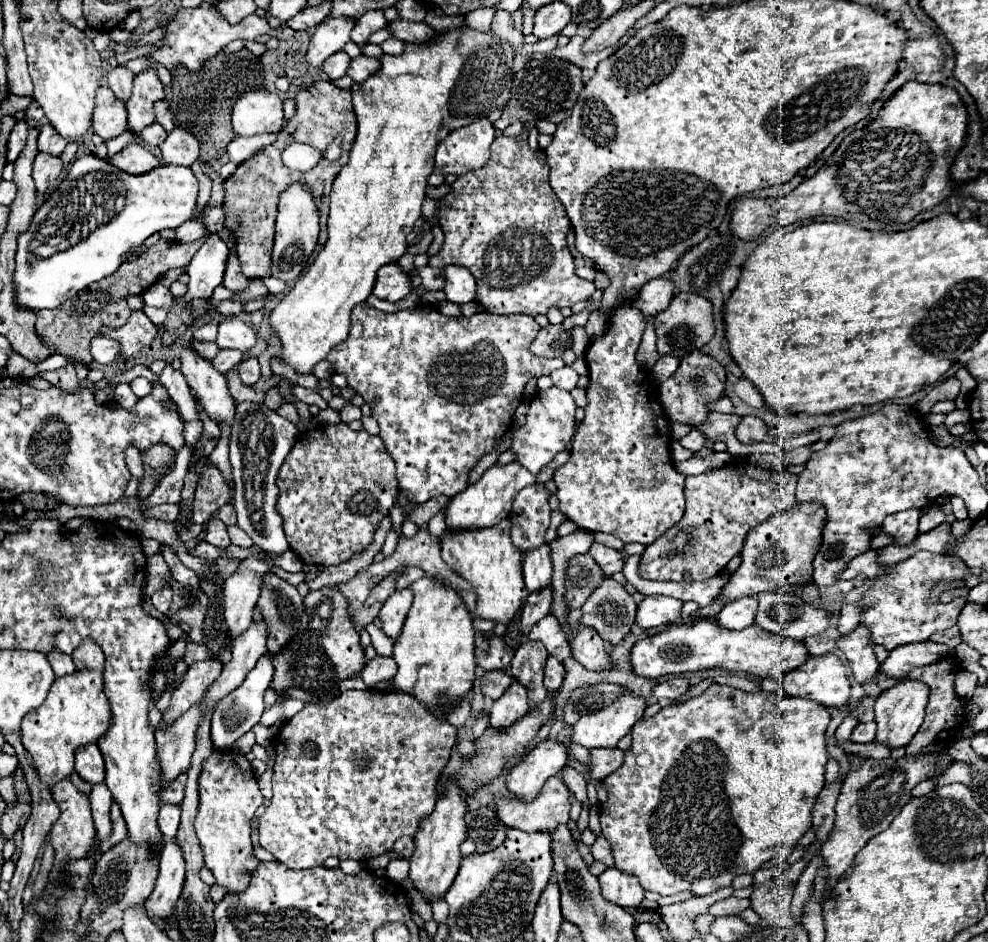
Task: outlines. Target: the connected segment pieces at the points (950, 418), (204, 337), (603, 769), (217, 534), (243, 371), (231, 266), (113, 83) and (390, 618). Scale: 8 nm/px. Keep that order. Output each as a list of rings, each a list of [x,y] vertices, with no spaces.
[[[953,410],[945,416],[945,428],[953,428],[959,422],[969,422],[969,410]]]
[[[211,320],[203,326],[199,326],[195,332],[193,332],[193,338],[199,340],[199,342],[213,342],[217,338],[217,320]]]
[[[611,748],[611,750],[591,750],[591,778],[605,778],[607,774],[611,774],[613,770],[617,770],[623,764],[623,756],[625,752],[619,748]]]
[[[211,518],[209,522],[207,522],[207,536],[205,536],[205,540],[209,542],[209,544],[213,544],[213,546],[217,546],[217,548],[227,548],[229,546],[229,534],[227,534],[227,526],[219,520],[219,518]]]
[[[251,356],[251,358],[245,358],[239,366],[237,366],[237,374],[239,374],[239,378],[241,378],[241,382],[243,384],[247,384],[247,386],[253,386],[257,380],[259,380],[259,362],[257,362],[257,358],[255,356]]]
[[[231,250],[229,252],[229,258],[227,258],[227,268],[225,268],[225,278],[223,278],[223,286],[233,290],[233,292],[239,292],[243,288],[247,288],[249,280],[241,274],[241,268],[239,268],[239,260],[237,260],[237,254]]]
[[[117,66],[117,68],[113,68],[107,74],[107,80],[109,80],[109,88],[113,90],[113,94],[121,102],[129,102],[129,98],[131,98],[131,86],[133,86],[133,74],[127,68]]]
[[[403,588],[403,590],[395,590],[389,600],[383,604],[381,612],[379,612],[379,618],[383,620],[383,632],[391,638],[397,638],[401,628],[403,628],[403,622],[405,622],[405,616],[411,608],[411,602],[413,602],[413,594],[409,588]]]

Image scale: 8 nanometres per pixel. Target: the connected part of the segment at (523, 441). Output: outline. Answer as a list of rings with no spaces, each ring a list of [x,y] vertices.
[[[549,388],[543,390],[535,396],[531,402],[531,408],[527,412],[527,422],[523,426],[515,426],[511,430],[513,440],[511,440],[511,452],[515,454],[515,462],[525,466],[531,474],[539,474],[539,470],[549,464],[555,454],[567,448],[575,434],[575,402],[569,392],[559,390],[559,388]]]

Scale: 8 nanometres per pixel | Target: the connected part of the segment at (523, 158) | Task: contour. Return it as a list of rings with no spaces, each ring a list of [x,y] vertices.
[[[527,132],[515,138],[495,138],[489,162],[479,170],[461,174],[451,184],[449,194],[439,200],[437,218],[445,232],[445,242],[441,250],[429,258],[429,266],[467,266],[477,282],[475,300],[491,314],[547,314],[551,308],[573,308],[577,302],[587,302],[597,290],[593,282],[575,274],[573,256],[565,242],[569,218],[549,186],[549,166],[545,162],[545,154],[529,150]]]

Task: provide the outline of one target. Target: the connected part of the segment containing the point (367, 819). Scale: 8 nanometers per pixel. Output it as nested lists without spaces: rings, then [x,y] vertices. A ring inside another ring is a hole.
[[[375,688],[369,690],[345,690],[343,696],[333,700],[329,706],[307,704],[301,712],[297,712],[291,720],[287,720],[277,736],[275,736],[275,764],[273,764],[273,798],[265,812],[259,816],[259,842],[265,850],[269,850],[279,862],[287,868],[313,868],[323,864],[325,858],[337,856],[339,860],[369,860],[373,856],[381,856],[393,850],[393,844],[401,836],[413,836],[419,832],[419,824],[425,816],[429,816],[437,802],[437,778],[445,764],[449,762],[451,748],[455,746],[455,726],[447,720],[441,720],[431,710],[425,712],[425,706],[419,704],[415,698],[403,692],[381,692]]]

